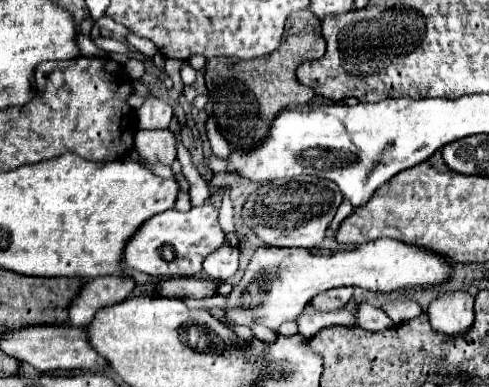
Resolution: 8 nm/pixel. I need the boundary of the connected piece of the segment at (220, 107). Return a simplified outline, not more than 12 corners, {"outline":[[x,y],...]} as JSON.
{"outline":[[318,25],[274,55],[206,65],[208,99],[232,149],[262,145],[314,91],[296,69],[320,59]]}

